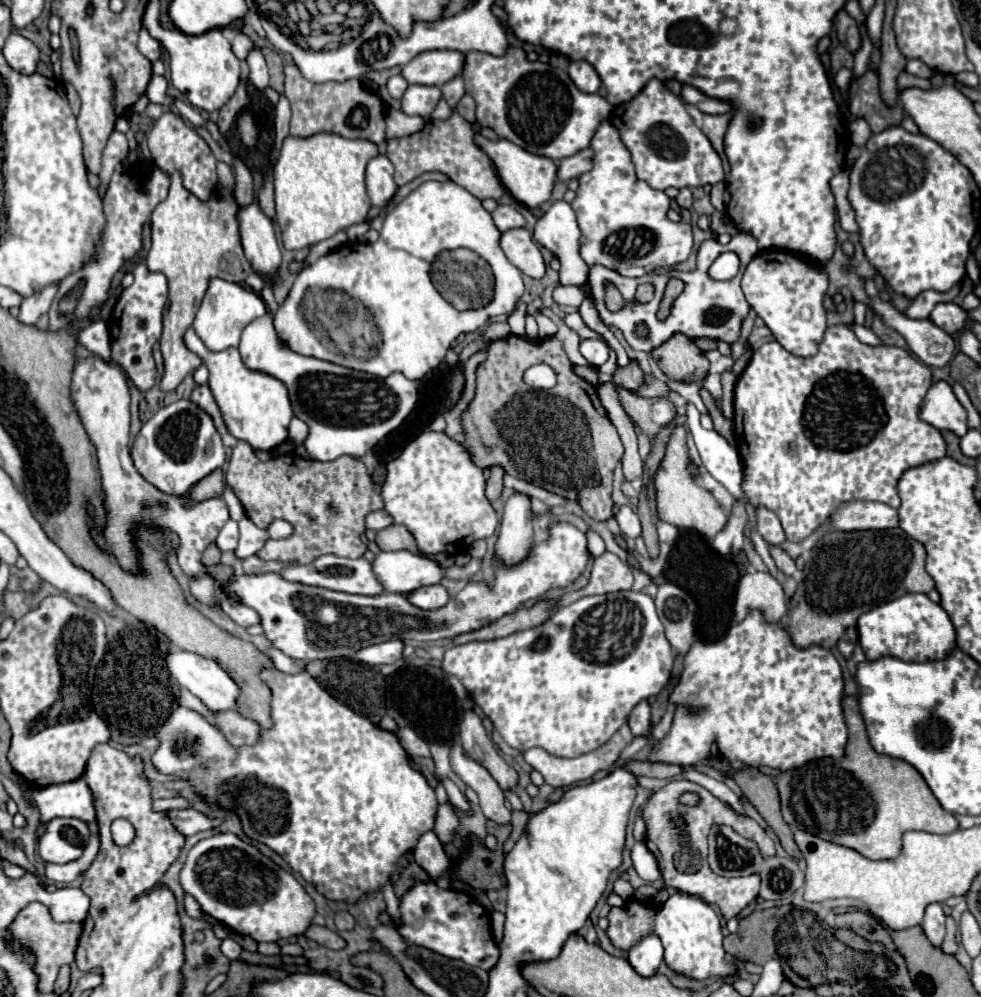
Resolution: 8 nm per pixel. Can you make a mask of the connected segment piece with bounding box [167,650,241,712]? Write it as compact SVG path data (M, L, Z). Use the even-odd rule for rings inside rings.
M175 650L175 652L169 654L167 668L169 668L171 676L173 676L181 686L185 686L191 694L195 694L211 712L237 710L237 706L239 706L239 696L241 696L241 688L235 684L235 680L233 680L215 660L197 656L197 654L193 654L193 652Z

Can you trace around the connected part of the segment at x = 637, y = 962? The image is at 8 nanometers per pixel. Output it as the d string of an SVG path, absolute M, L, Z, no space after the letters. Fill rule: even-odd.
M647 936L637 944L637 948L629 950L629 964L633 970L645 978L657 974L657 968L663 960L663 946L657 936Z

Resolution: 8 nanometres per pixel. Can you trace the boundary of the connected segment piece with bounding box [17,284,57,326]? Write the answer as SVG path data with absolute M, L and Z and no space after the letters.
M51 284L49 288L43 288L41 292L37 292L37 294L29 296L29 298L25 298L25 300L21 302L17 320L23 322L23 324L27 324L27 326L35 326L37 320L39 320L43 314L47 314L49 304L53 302L55 292L57 292L57 284Z

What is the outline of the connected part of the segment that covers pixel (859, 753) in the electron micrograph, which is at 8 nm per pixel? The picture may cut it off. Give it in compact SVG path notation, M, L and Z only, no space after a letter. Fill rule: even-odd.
M845 696L843 710L849 742L845 756L837 762L839 768L813 768L809 762L803 768L781 772L775 778L783 818L791 830L803 828L825 840L853 848L871 860L897 858L907 830L935 834L951 834L959 830L957 818L941 808L923 776L911 764L873 750L857 696Z

